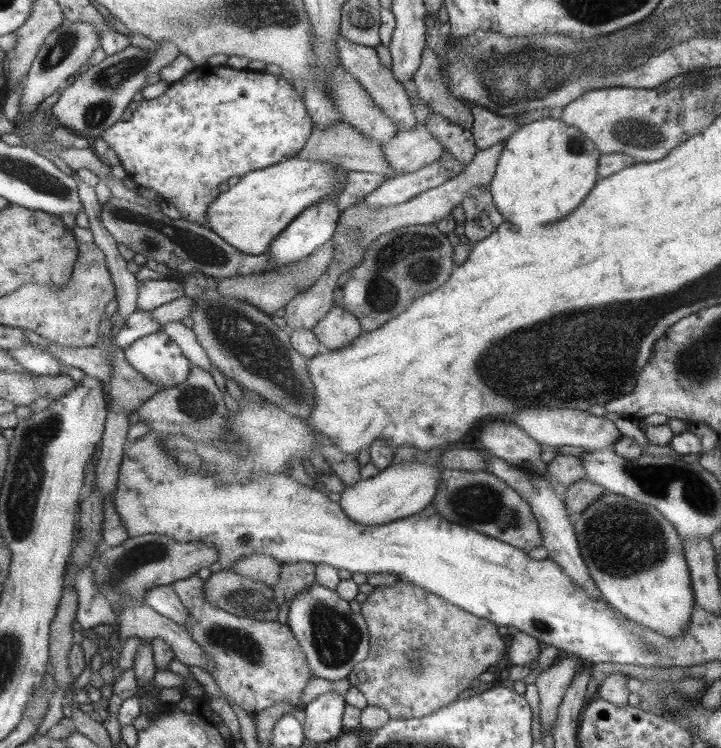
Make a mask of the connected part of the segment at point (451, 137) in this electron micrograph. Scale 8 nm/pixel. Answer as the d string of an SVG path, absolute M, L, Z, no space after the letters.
M431 112L424 126L440 140L441 146L462 162L462 167L466 168L472 162L478 149L471 130L449 122L437 112Z

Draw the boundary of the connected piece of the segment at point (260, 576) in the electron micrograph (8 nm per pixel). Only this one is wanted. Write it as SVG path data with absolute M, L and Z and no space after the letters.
M250 554L244 560L232 564L231 570L244 575L244 577L262 581L273 588L280 579L282 566L278 564L276 558L272 558L268 554Z

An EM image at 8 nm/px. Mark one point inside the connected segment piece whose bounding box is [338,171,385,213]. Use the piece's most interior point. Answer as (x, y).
(359, 184)

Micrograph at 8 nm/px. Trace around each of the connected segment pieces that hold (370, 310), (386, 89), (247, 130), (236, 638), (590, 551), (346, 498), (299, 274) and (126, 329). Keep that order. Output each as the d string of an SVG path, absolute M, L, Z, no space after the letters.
M435 224L410 225L382 234L370 244L365 251L364 259L358 265L340 275L334 289L335 304L354 313L354 316L360 321L361 334L365 335L380 328L392 318L398 317L418 297L440 288L448 281L457 267L454 257L452 257L454 250L455 247L450 243L449 235L440 232Z
M338 33L338 37L336 37L336 50L338 50L338 58L340 58L340 63L344 69L362 83L362 87L368 91L368 95L374 99L374 103L380 106L385 114L393 120L399 131L411 130L417 126L412 111L410 94L406 89L406 85L396 80L396 77L392 75L390 67L384 67L380 63L380 58L375 48L350 42L341 33Z
M209 62L203 65L196 65L196 67L184 75L180 80L170 84L168 90L158 98L144 99L141 102L141 106L138 106L137 110L132 112L132 118L127 122L120 120L116 122L114 126L108 128L100 137L106 141L108 147L112 149L118 155L121 162L121 166L126 170L129 175L128 181L133 181L137 188L150 188L154 192L160 194L163 200L170 202L174 208L178 208L181 214L181 218L188 220L188 222L194 222L200 226L208 227L208 206L212 204L212 200L220 194L220 184L227 182L232 177L241 178L248 172L254 170L266 169L272 164L282 162L283 160L289 159L290 157L296 157L296 154L300 153L307 141L312 135L315 125L313 124L312 118L308 115L307 107L304 104L304 99L300 97L294 84L285 74L271 74L264 71L256 71L251 69L235 69L225 65L213 65Z
M198 574L176 580L173 588L189 613L186 630L209 657L210 673L228 702L240 706L252 719L278 702L304 707L300 700L302 690L317 676L284 619L258 621L229 614L209 604L204 597L204 581Z
M605 491L598 500L594 500L573 518L573 527L590 577L610 606L628 618L628 621L647 627L668 639L682 637L688 631L695 606L692 577L684 555L682 538L661 512L650 504Z
M403 462L368 478L361 478L354 486L345 486L338 504L350 520L362 525L381 525L422 512L432 502L442 480L442 463Z
M333 236L332 240L324 244L321 248L318 248L318 250L310 254L310 256L298 262L293 262L290 265L278 267L276 271L268 270L265 273L253 272L250 275L237 274L232 277L221 277L218 279L218 291L220 291L220 295L246 300L246 302L273 316L276 310L284 308L296 295L306 292L310 286L314 286L314 282L316 282L322 274L326 274L326 270L328 270L328 266L332 264L332 260L334 260L334 255L336 254L337 248L335 248Z
M136 309L114 338L114 345L120 349L125 349L132 342L136 342L138 338L160 330L162 330L162 326L158 323L158 319L152 317L152 311Z

